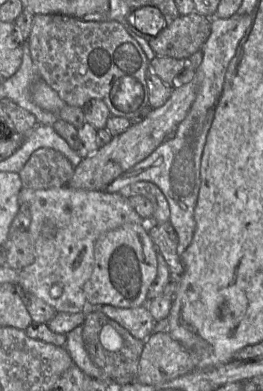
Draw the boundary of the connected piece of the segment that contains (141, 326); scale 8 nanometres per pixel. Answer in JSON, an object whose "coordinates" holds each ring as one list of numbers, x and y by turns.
{"coordinates":[[103,305,99,310,125,328,133,337,142,341,152,334,156,323,147,305,135,308]]}

